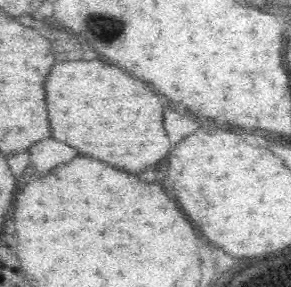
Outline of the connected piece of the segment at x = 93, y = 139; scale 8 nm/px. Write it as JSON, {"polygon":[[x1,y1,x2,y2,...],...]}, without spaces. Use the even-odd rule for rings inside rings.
{"polygon":[[99,59,55,63,45,81,45,91,53,137,75,147,81,155,139,173,147,165,157,165,171,149,163,129,163,113,153,113,157,97,151,99,151,89,145,83,109,63],[147,97,151,103,145,103],[135,107,145,113,129,113]]}

